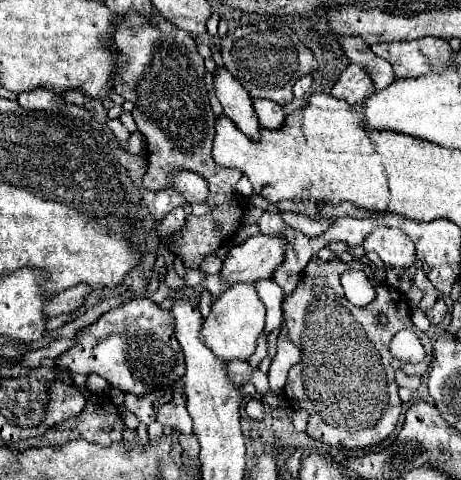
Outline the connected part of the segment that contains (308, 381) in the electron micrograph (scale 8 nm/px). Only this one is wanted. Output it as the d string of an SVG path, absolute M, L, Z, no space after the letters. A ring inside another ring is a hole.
M311 259L301 273L301 281L299 281L297 289L283 301L283 317L285 317L287 337L295 345L299 345L301 351L303 351L301 361L289 369L289 377L287 377L287 383L285 383L283 391L285 391L285 397L287 397L287 401L293 409L305 409L309 413L309 423L307 423L309 437L313 437L321 443L327 443L331 447L355 449L355 447L377 445L393 433L393 429L397 425L397 419L399 419L399 413L403 409L403 403L397 395L395 371L401 367L407 375L423 375L427 371L431 359L433 359L433 343L427 337L427 333L419 331L411 323L407 297L403 293L399 295L395 289L389 289L389 285L373 283L373 287L377 291L377 297L367 307L357 307L357 305L349 303L345 293L343 293L341 283L339 283L341 273L347 271L347 269L363 269L371 279L371 271L365 263L341 263L341 261ZM381 315L387 319L385 325L377 323L377 319ZM401 329L411 329L421 339L421 343L427 351L427 355L421 363L409 365L409 363L403 363L403 361L399 361L391 355L389 341Z

